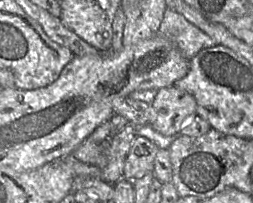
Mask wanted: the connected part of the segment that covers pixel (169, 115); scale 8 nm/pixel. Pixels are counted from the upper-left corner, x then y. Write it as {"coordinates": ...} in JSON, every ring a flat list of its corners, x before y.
{"coordinates":[[174,85,157,90,151,105,156,117,150,126,166,137,179,135,183,125,196,116,194,96]]}

